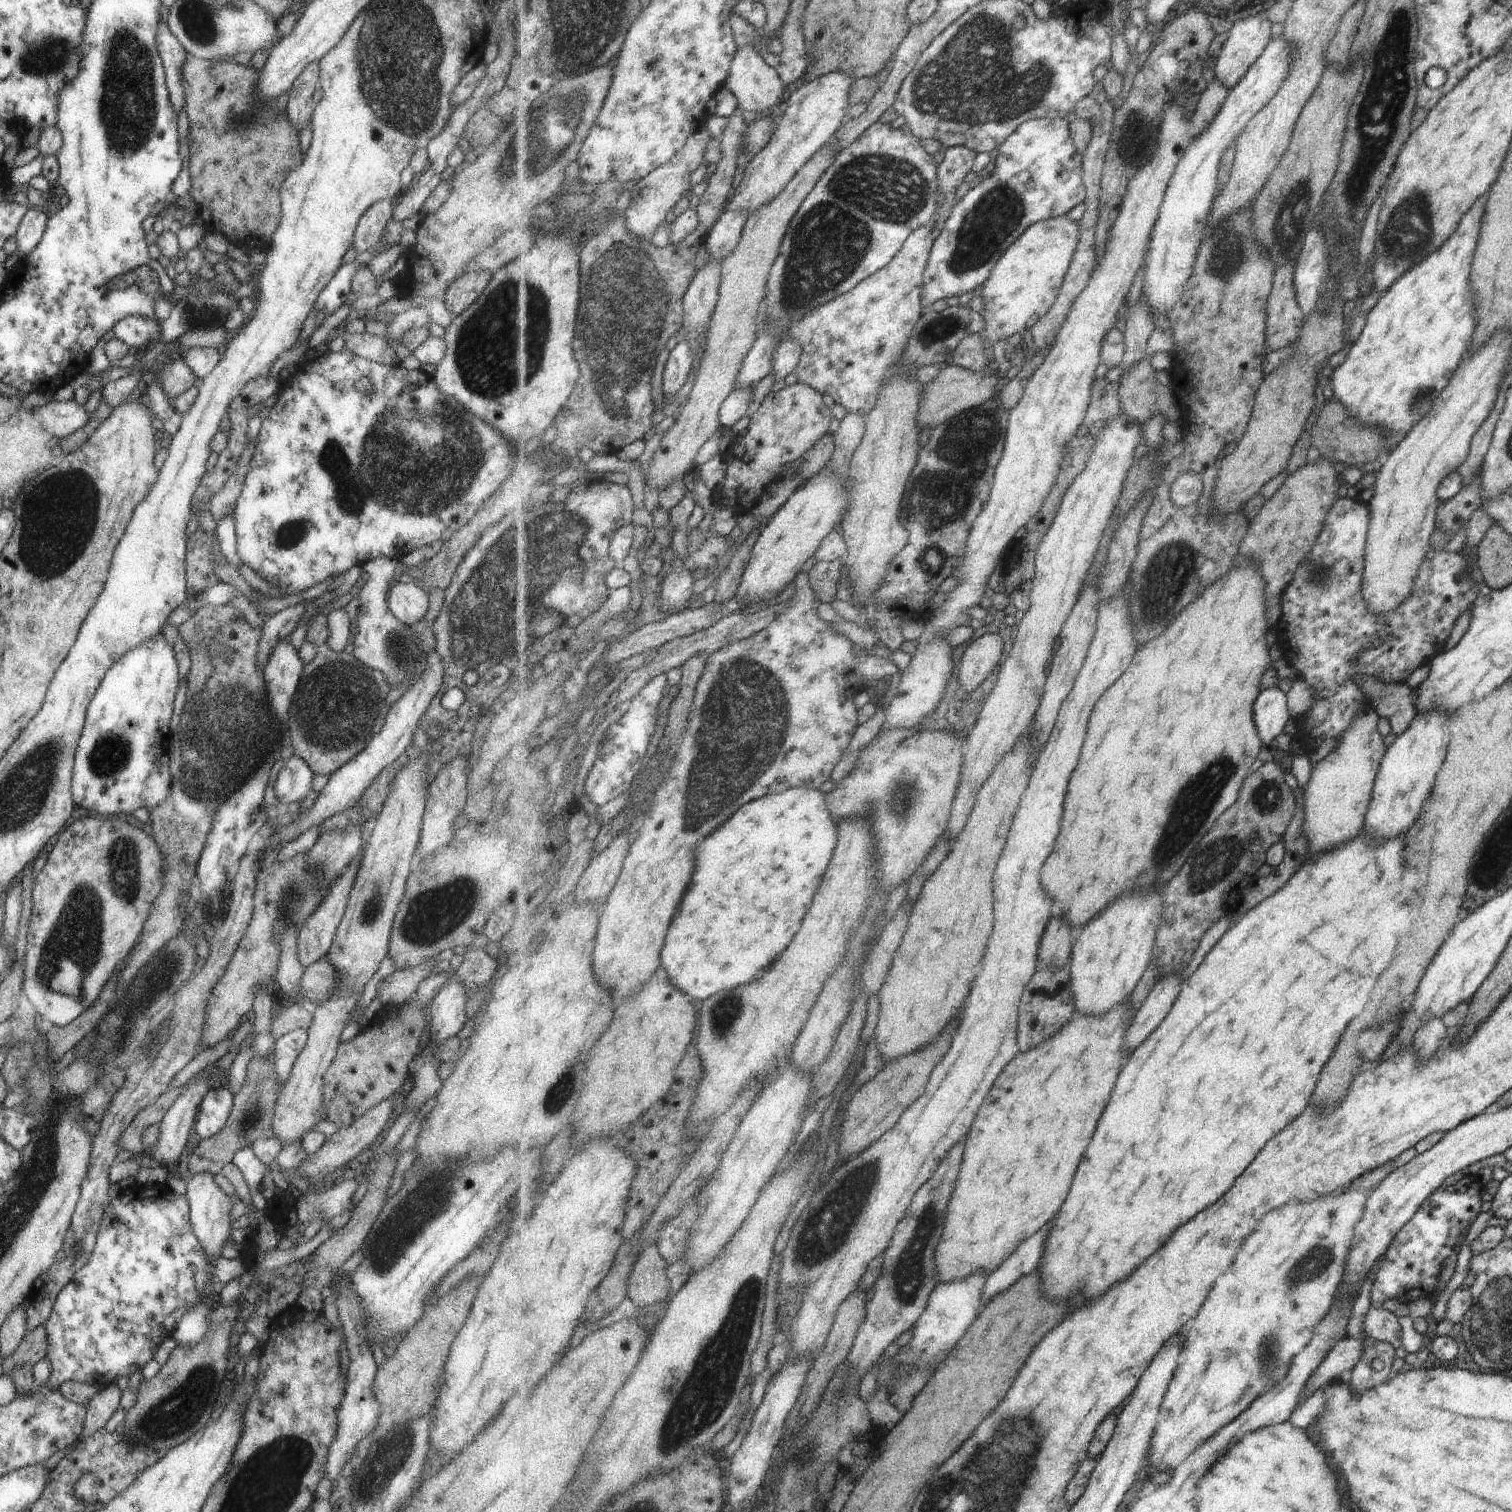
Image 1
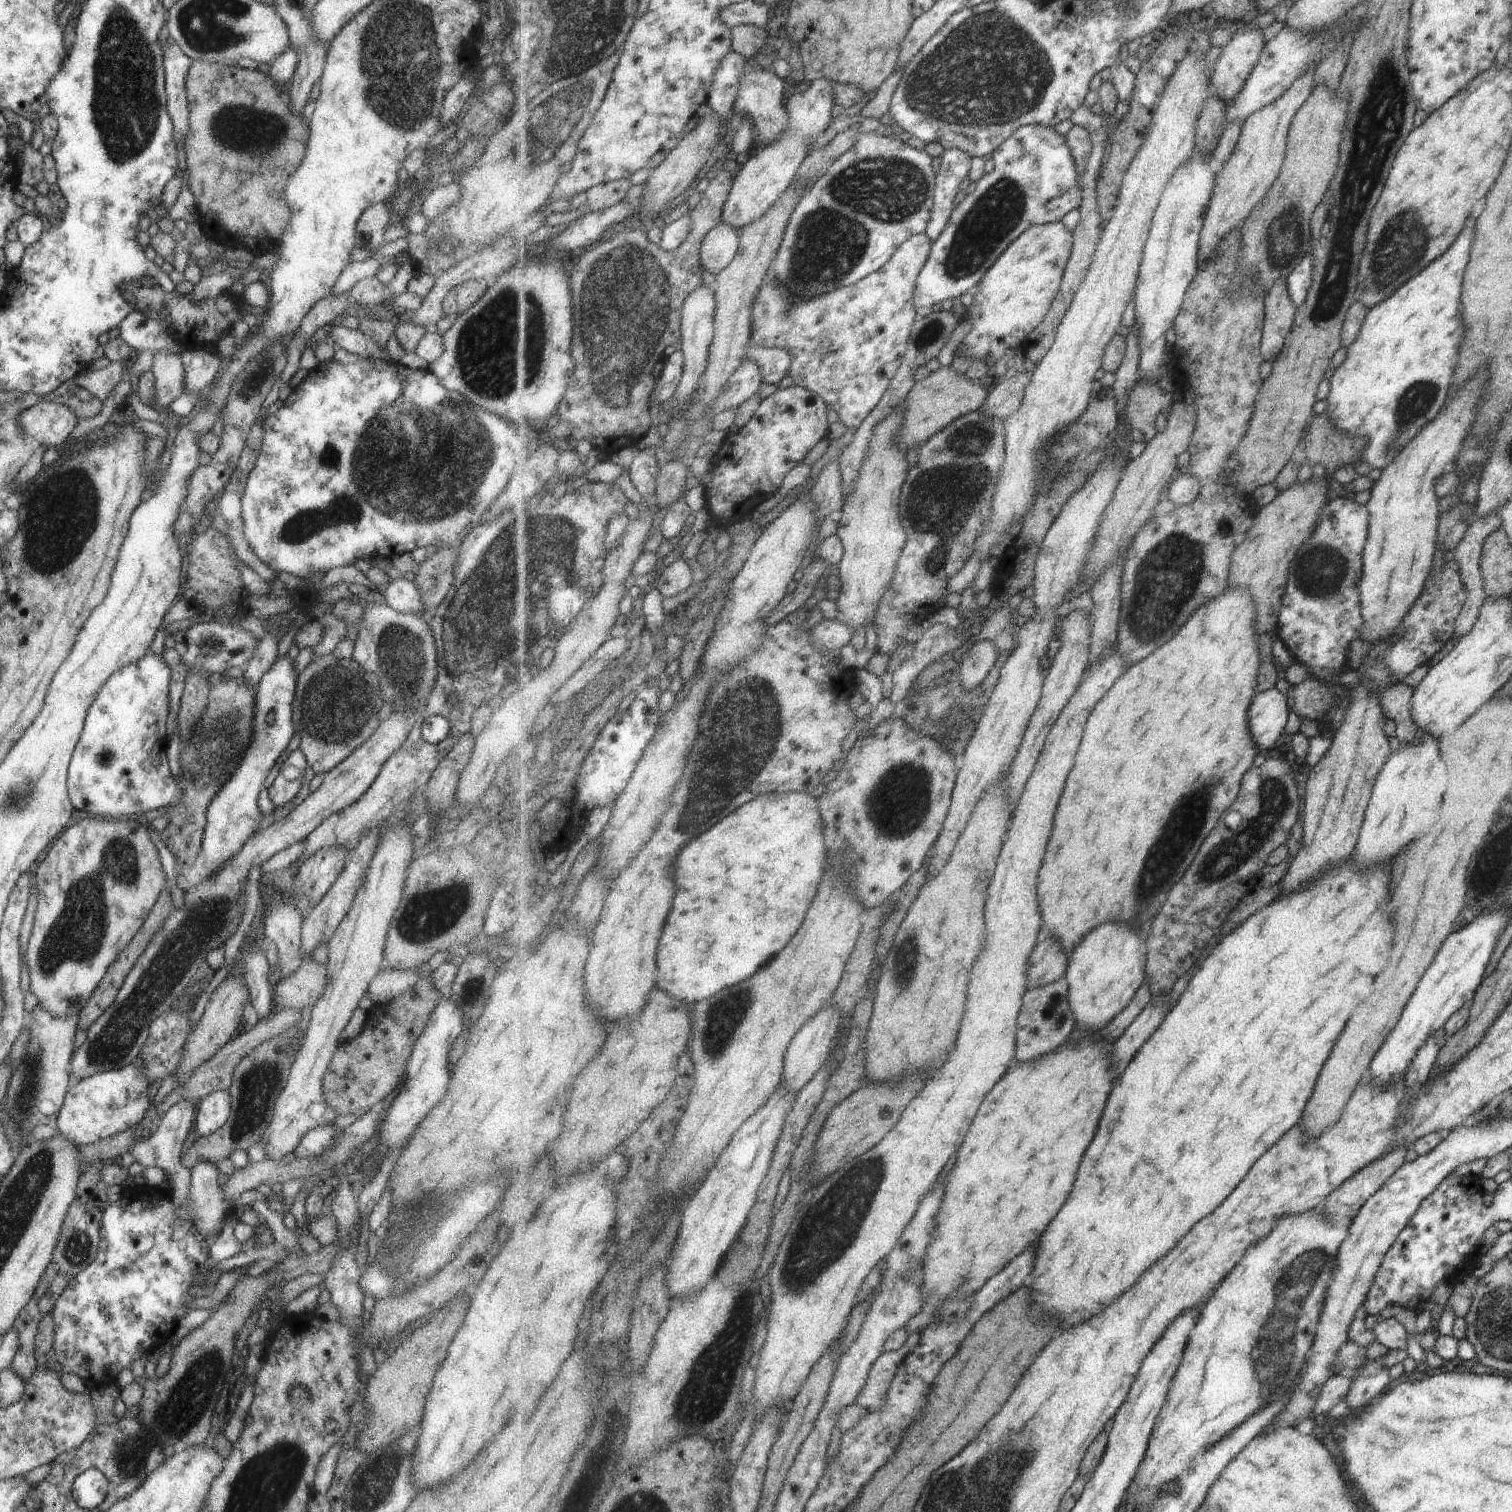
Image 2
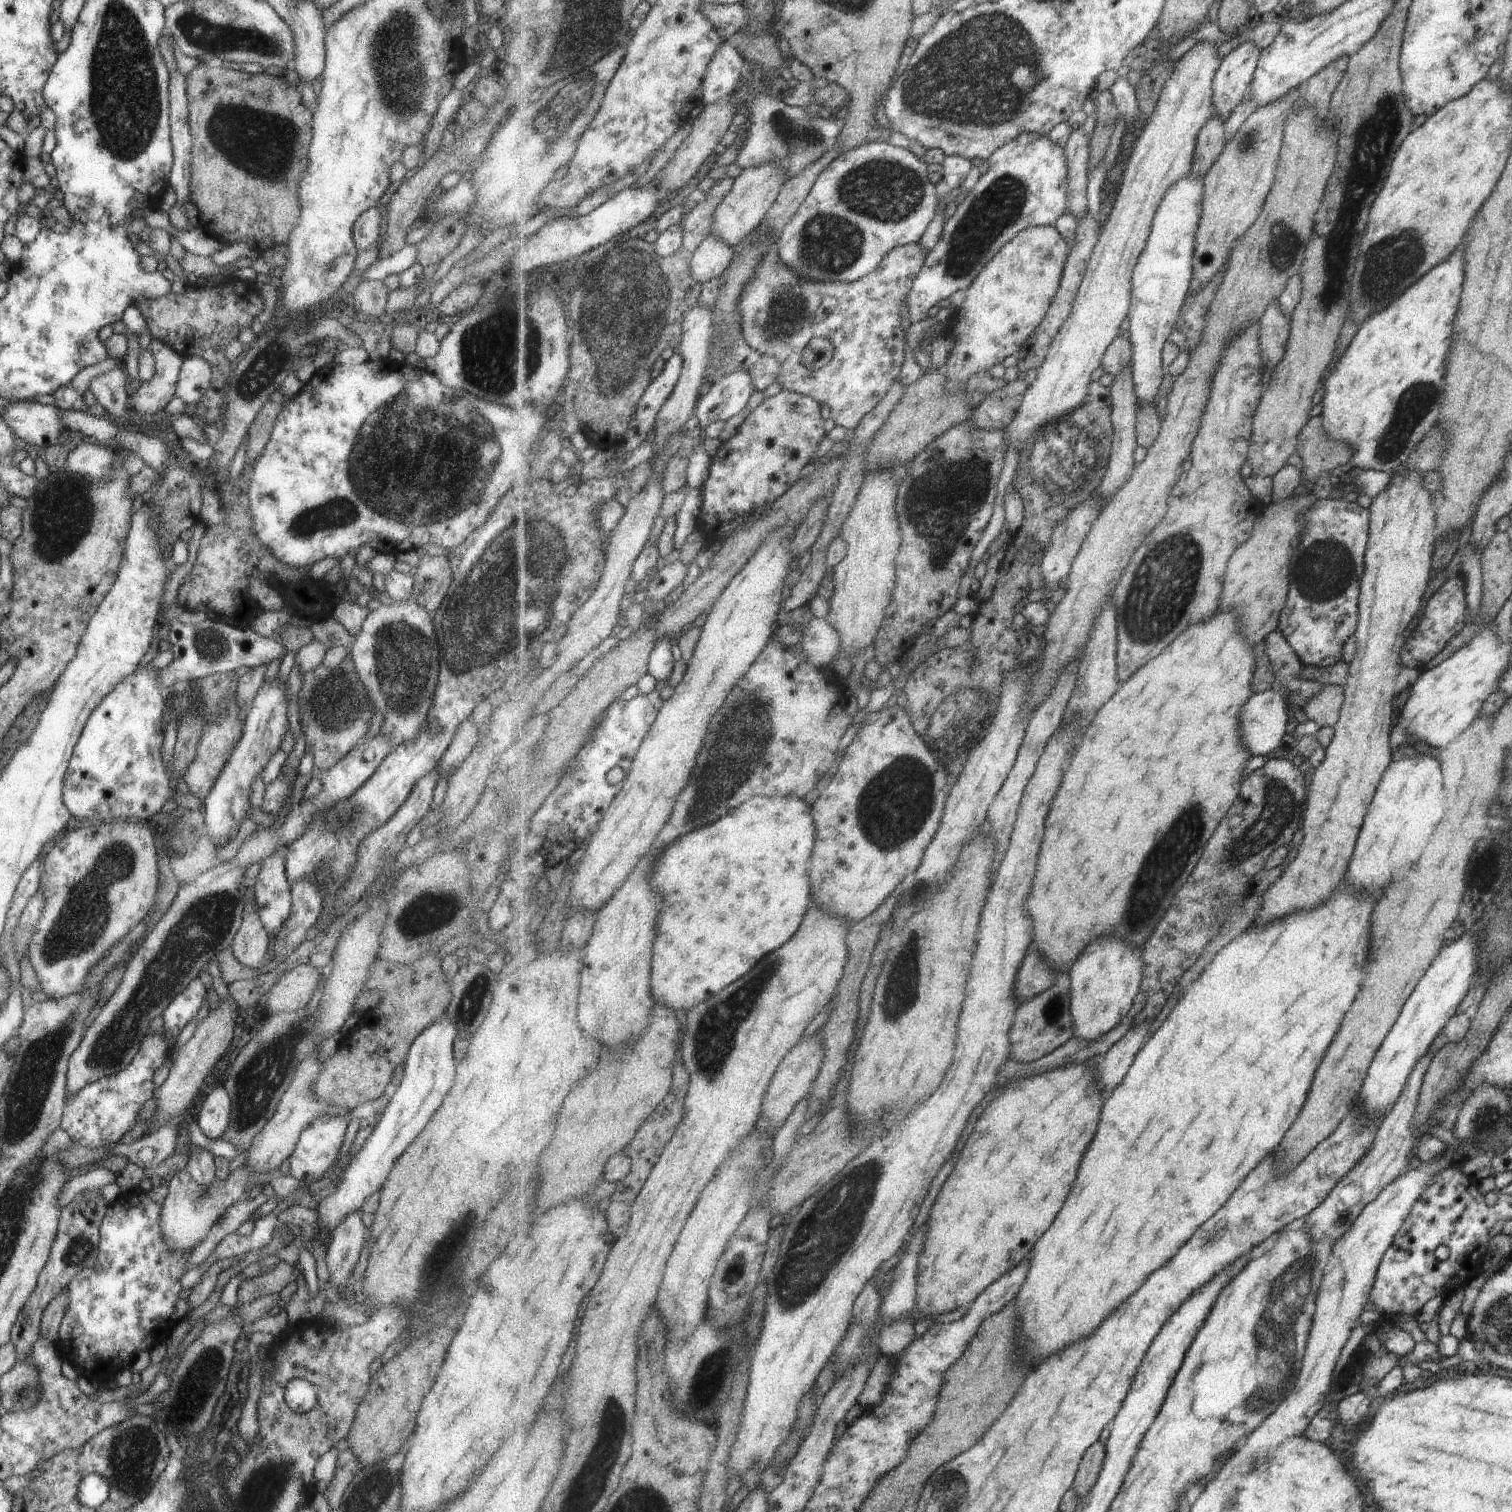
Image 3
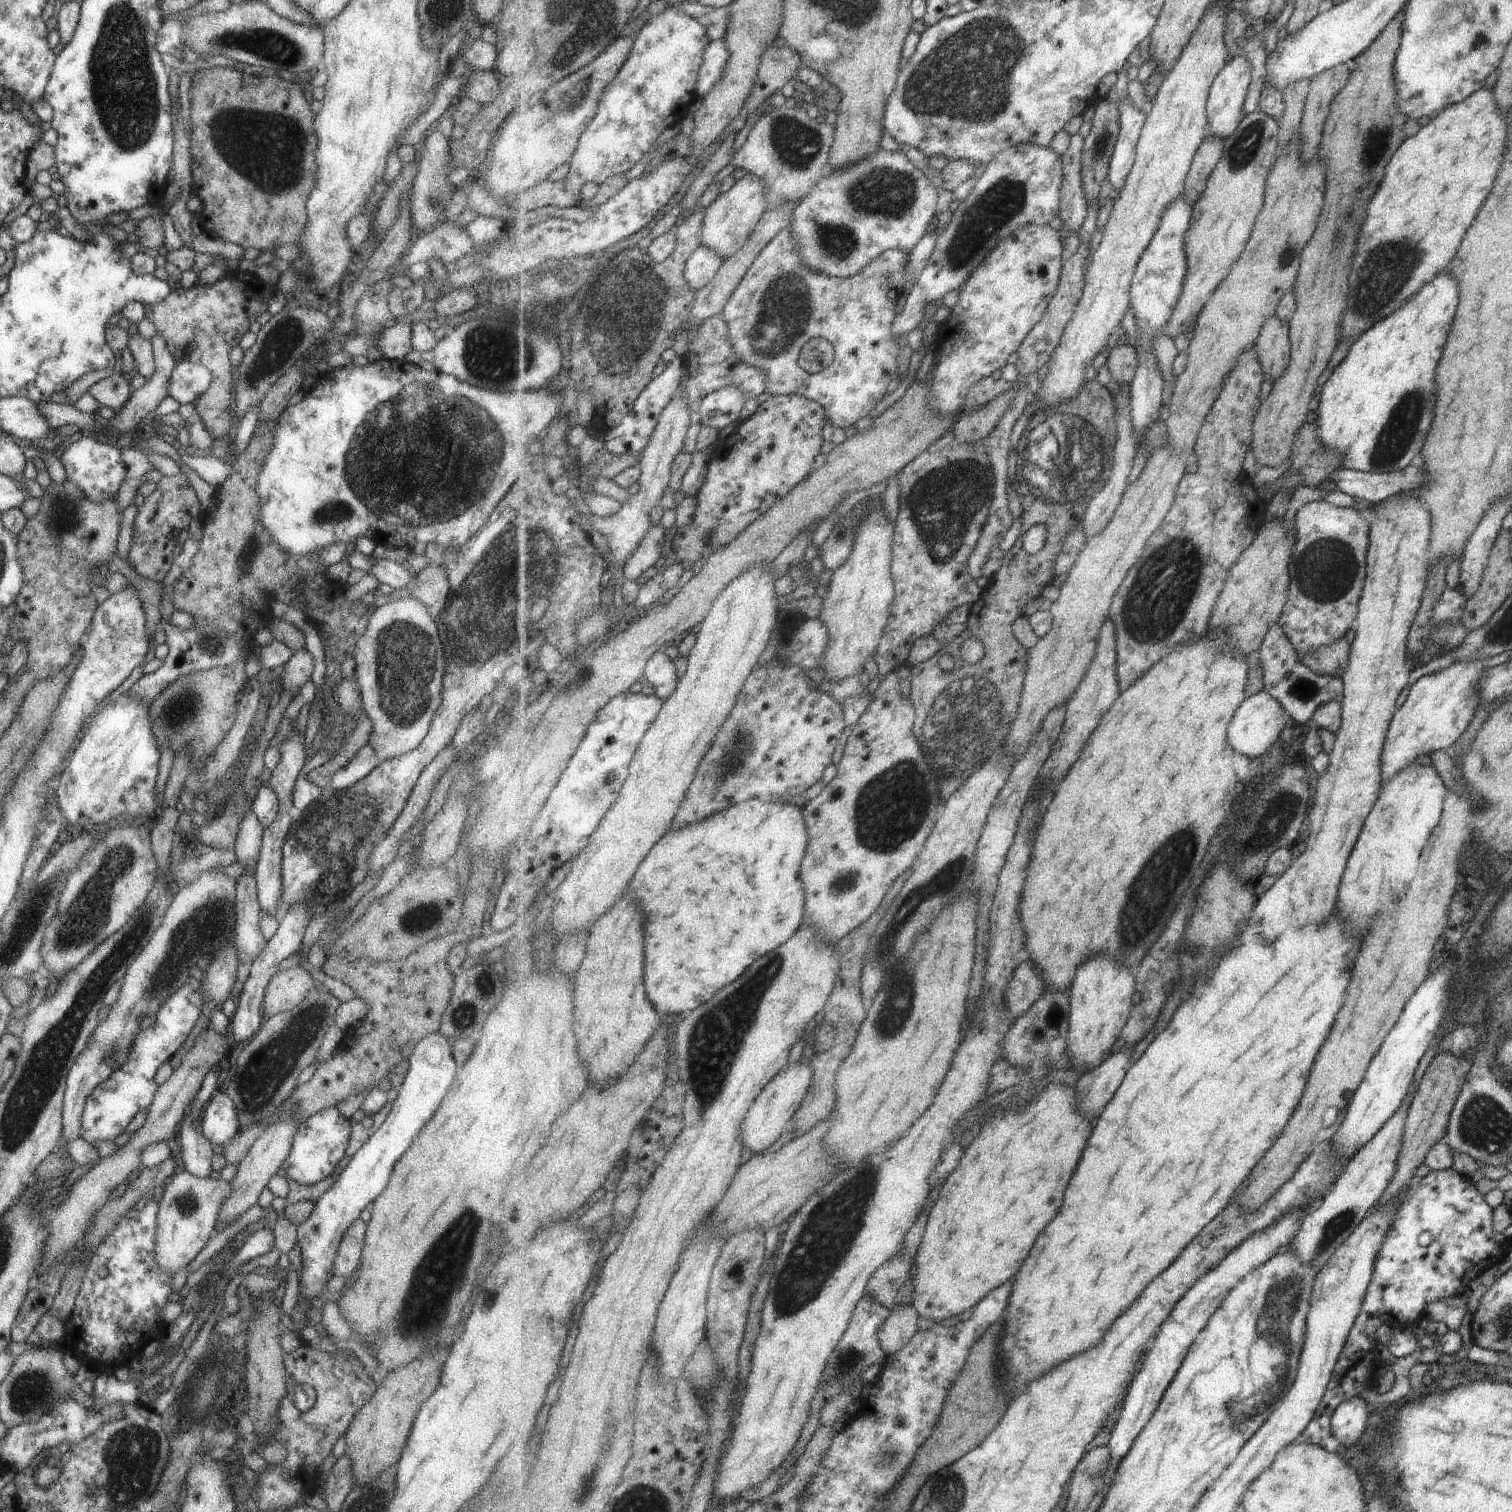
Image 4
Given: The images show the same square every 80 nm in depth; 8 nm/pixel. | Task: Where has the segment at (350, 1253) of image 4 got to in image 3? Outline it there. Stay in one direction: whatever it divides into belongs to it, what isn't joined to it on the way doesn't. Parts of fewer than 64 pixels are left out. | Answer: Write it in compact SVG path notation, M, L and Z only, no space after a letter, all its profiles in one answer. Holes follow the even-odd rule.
M361 1212L348 1214L332 1230L326 1246L326 1268L328 1280L333 1284L330 1295L336 1295L337 1288L344 1287L363 1246L366 1230L361 1221ZM333 1288L333 1289L332 1289Z

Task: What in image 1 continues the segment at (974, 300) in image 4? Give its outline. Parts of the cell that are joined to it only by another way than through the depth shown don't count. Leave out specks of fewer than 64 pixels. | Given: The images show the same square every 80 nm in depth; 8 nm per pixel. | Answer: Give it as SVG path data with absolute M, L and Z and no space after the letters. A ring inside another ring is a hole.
M1069 216L1039 221L1031 225L1002 255L990 277L982 284L980 292L984 309L979 314L985 320L985 328L979 336L989 356L991 346L998 338L1007 339L1032 330L1050 312L1062 292L1067 271L1074 261L1079 235L1079 221L1073 222Z

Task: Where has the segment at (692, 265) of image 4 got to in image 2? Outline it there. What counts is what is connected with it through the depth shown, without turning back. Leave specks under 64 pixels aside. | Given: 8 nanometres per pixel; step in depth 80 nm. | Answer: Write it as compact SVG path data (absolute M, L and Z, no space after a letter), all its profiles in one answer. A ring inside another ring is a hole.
M721 221L703 241L700 258L702 268L717 276L733 262L739 243L739 230Z

